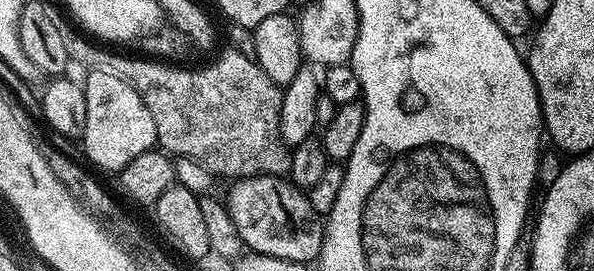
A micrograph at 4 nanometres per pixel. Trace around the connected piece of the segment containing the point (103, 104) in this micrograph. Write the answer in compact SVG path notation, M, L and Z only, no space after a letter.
M88 70L87 79L83 83L85 93L85 133L81 137L81 151L87 154L91 163L96 163L103 171L118 173L123 170L133 157L141 157L141 153L152 150L156 146L153 113L145 105L143 98L134 91L121 77L113 77L113 73L101 73Z

